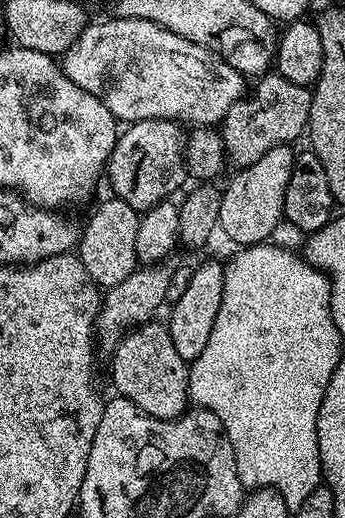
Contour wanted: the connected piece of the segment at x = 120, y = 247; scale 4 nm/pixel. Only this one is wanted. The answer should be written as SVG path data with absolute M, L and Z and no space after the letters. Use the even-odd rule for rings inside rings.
M107 197L90 217L90 221L81 230L80 238L76 244L78 260L88 269L88 277L97 283L99 288L109 289L120 285L124 277L131 275L139 266L136 257L136 229L140 212L132 209L128 201L120 201Z

